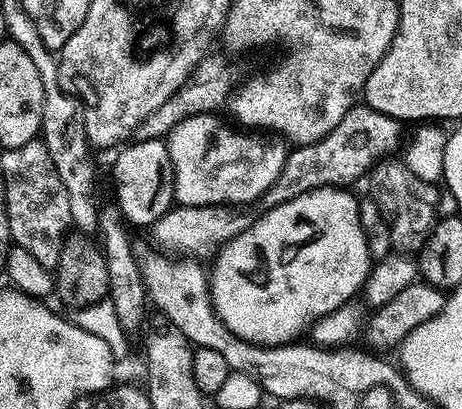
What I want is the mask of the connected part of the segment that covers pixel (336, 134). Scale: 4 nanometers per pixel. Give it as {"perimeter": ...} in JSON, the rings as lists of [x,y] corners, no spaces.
{"perimeter":[[[364,105],[353,107],[327,137],[294,146],[286,154],[279,177],[275,177],[273,184],[261,194],[260,210],[270,211],[275,205],[283,205],[283,201],[291,201],[291,197],[320,187],[348,188],[365,170],[366,174],[378,161],[394,154],[393,150],[401,143],[401,127],[400,119],[392,119]]]}

